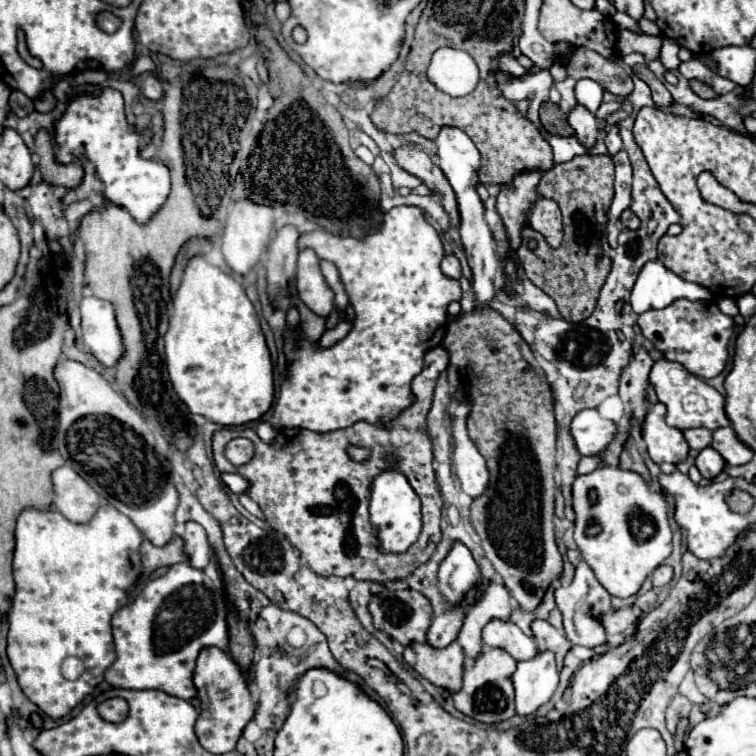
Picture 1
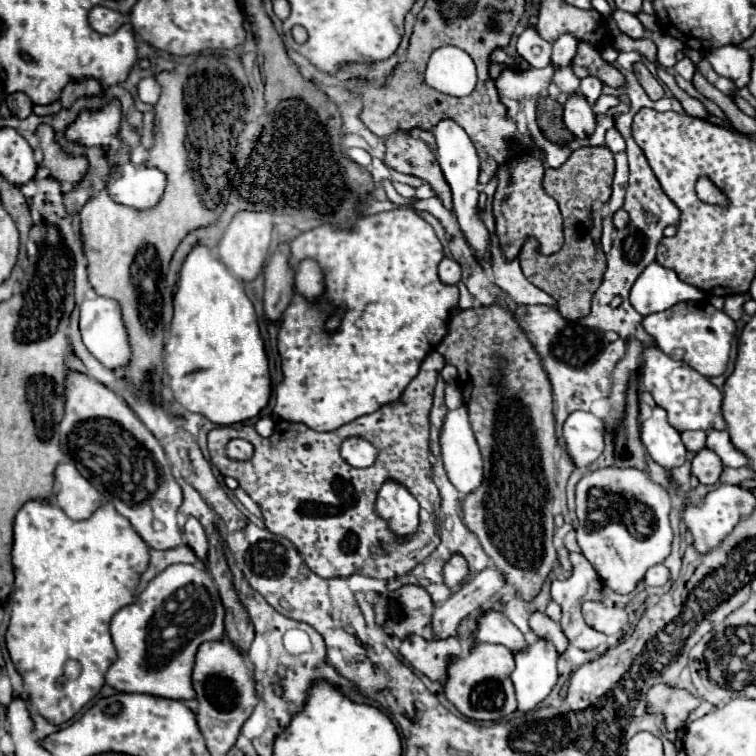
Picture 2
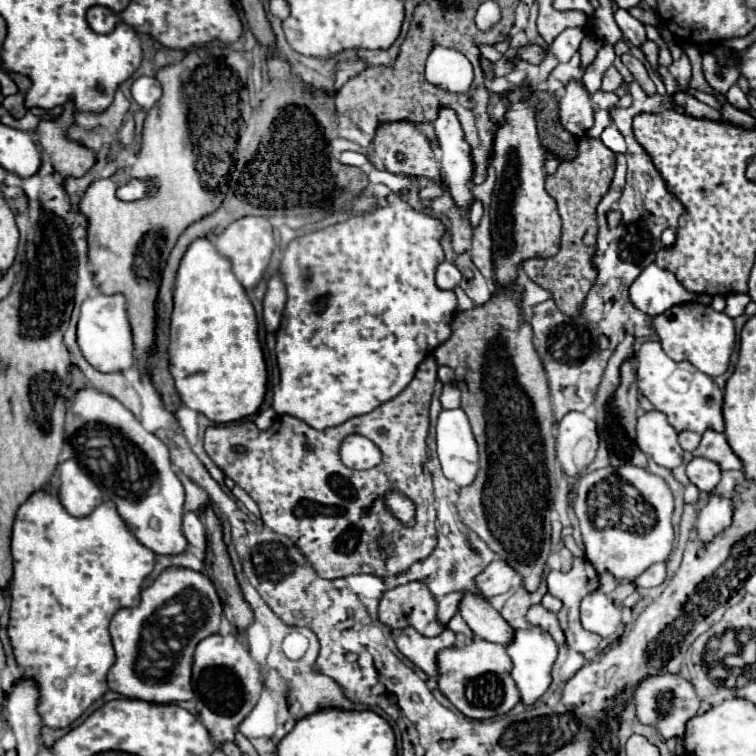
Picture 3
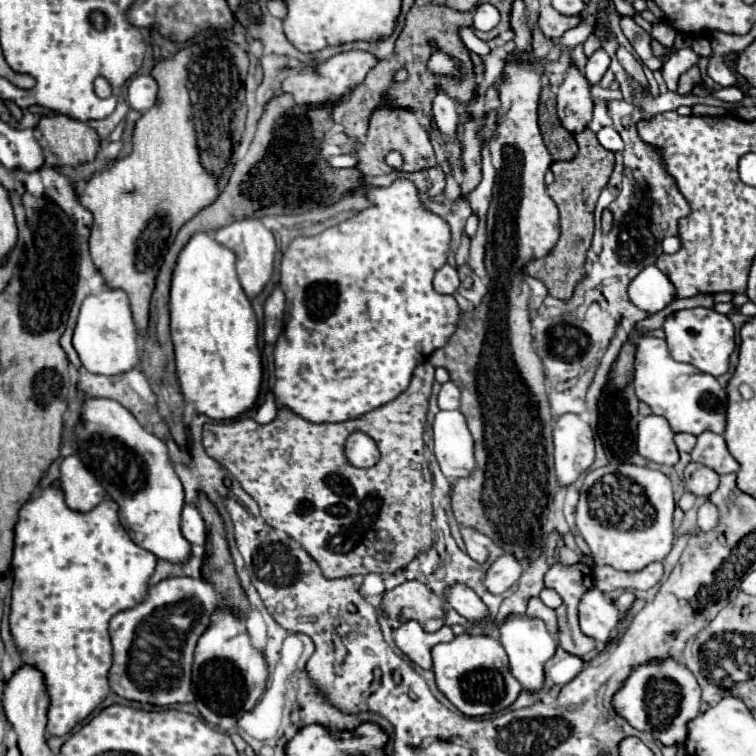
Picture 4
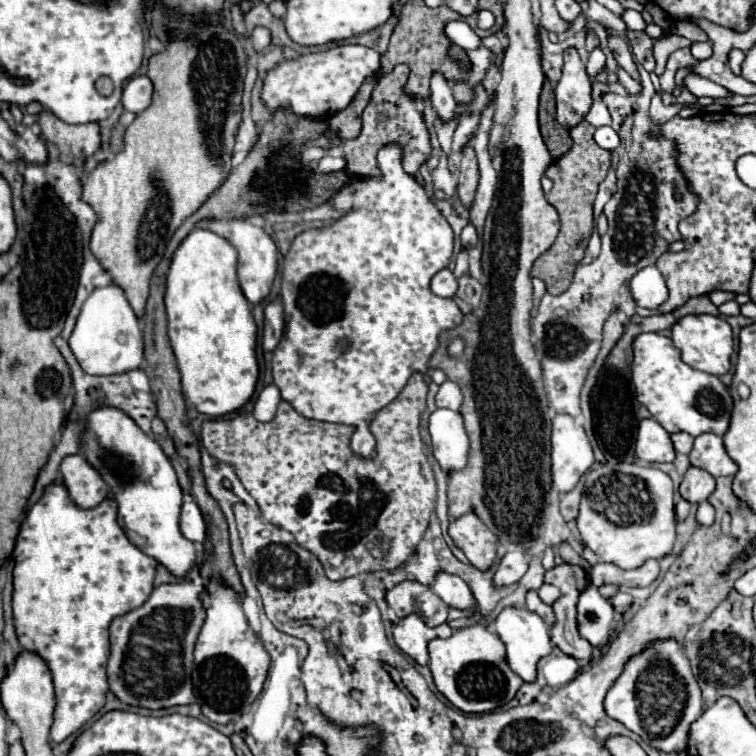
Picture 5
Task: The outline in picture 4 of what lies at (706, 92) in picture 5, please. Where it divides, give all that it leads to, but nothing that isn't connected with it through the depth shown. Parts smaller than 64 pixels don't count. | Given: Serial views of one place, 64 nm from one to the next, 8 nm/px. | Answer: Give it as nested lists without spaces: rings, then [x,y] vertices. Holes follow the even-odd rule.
[[[732,86],[732,88],[722,88],[720,92],[714,92],[714,96],[718,98],[718,100],[724,100],[724,102],[742,102],[742,98],[744,98],[744,94],[736,88],[736,86]]]

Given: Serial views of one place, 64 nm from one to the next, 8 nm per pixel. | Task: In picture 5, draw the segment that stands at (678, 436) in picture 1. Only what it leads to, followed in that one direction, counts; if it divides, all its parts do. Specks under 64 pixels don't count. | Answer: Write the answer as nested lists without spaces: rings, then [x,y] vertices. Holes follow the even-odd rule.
[[[644,418],[638,424],[636,458],[644,462],[674,462],[676,458],[670,432],[654,418]]]

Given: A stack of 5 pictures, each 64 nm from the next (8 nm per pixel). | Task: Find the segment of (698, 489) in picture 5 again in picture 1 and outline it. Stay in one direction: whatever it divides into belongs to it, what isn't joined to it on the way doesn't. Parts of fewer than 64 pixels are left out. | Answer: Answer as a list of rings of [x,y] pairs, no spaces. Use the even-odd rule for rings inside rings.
[[[708,446],[708,448],[704,448],[696,456],[696,466],[698,466],[698,470],[700,470],[700,474],[704,478],[712,480],[712,478],[716,478],[722,472],[722,468],[726,466],[726,462],[724,462],[724,458],[712,446]]]

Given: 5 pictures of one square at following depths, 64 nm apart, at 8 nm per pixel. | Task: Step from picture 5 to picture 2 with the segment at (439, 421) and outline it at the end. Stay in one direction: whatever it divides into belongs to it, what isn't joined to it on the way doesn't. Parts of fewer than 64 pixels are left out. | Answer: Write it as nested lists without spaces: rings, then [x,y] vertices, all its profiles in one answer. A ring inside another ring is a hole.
[[[460,406],[456,410],[448,410],[446,422],[444,422],[442,434],[440,434],[440,446],[442,446],[444,468],[448,472],[450,482],[464,494],[474,492],[482,484],[482,480],[484,480],[484,460],[482,460],[480,448],[476,444],[476,438],[472,434],[472,428],[468,424],[468,410],[466,410],[466,406]]]

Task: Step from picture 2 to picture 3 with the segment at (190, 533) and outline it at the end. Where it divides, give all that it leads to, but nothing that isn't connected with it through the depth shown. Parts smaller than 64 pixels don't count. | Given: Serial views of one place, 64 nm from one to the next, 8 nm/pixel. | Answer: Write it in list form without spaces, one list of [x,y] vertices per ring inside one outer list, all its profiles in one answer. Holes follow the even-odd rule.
[[[186,512],[184,514],[184,526],[182,526],[182,530],[184,530],[184,536],[186,536],[190,546],[198,548],[200,552],[206,550],[206,532],[204,532],[204,526],[202,526],[198,514]]]

